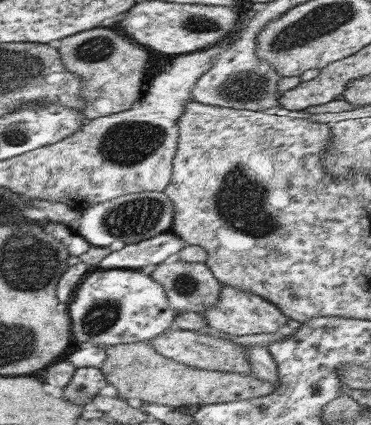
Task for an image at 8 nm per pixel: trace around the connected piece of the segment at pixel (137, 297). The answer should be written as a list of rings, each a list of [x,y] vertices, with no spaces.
[[[129,269],[87,273],[76,287],[72,301],[64,308],[70,313],[72,336],[80,346],[143,342],[169,328],[175,315],[163,286],[148,275]]]

